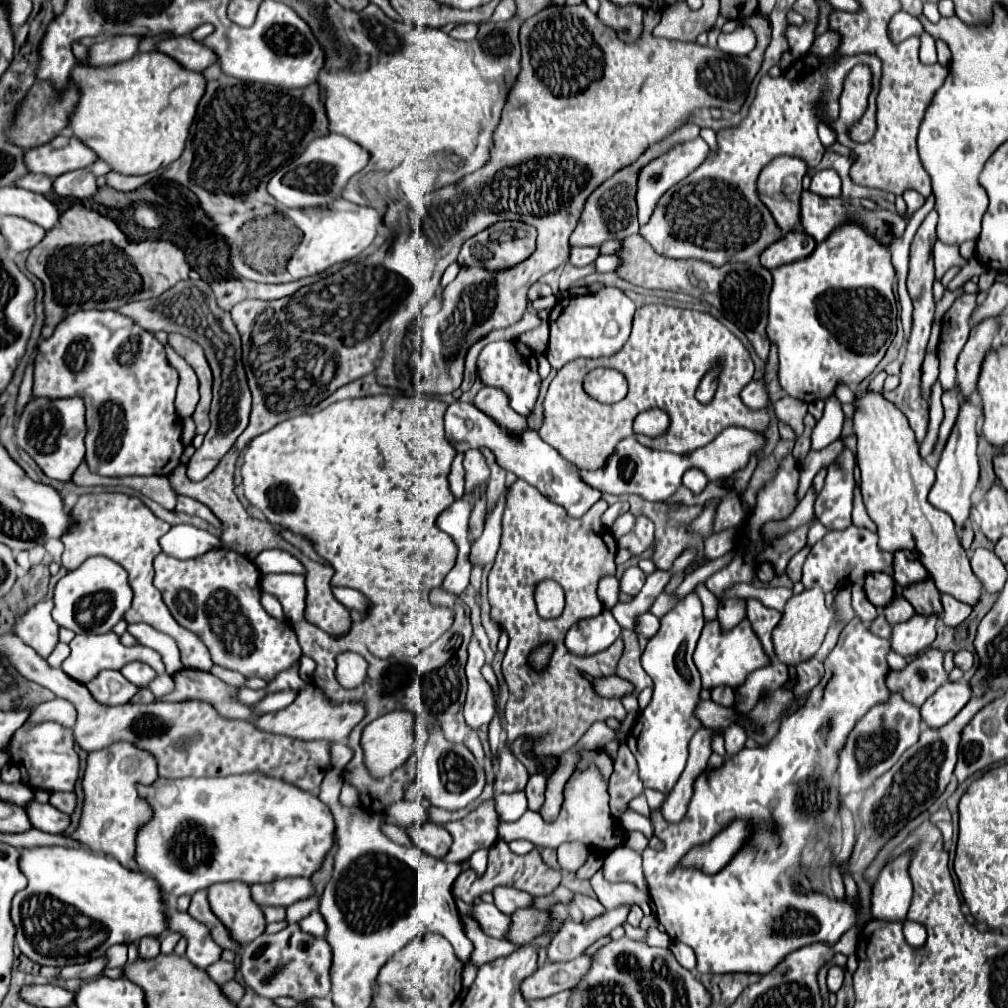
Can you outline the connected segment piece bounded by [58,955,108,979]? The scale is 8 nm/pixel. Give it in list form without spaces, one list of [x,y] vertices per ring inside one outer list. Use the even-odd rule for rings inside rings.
[[[102,955],[100,959],[90,959],[88,963],[82,965],[68,965],[64,967],[64,971],[58,975],[62,979],[94,979],[96,975],[100,975],[100,971],[106,967],[108,957]]]

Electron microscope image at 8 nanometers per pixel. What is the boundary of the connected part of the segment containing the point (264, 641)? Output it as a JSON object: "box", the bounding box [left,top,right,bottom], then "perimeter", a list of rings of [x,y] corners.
{"box":[154,549,302,683],"perimeter":[[[212,549],[204,553],[202,557],[182,561],[166,553],[160,553],[154,559],[154,569],[156,569],[154,587],[162,593],[162,599],[166,607],[170,609],[172,617],[184,629],[196,633],[204,641],[216,665],[230,671],[238,671],[244,677],[260,677],[270,683],[280,671],[292,667],[294,661],[302,657],[302,651],[292,627],[268,615],[258,603],[258,567],[244,555],[230,549]]]}

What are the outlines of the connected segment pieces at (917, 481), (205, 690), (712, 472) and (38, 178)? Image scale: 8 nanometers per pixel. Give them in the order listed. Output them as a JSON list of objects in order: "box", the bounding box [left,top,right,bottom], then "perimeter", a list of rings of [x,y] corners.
[{"box":[854,391,984,607],"perimeter":[[[866,391],[864,397],[854,401],[854,435],[856,435],[856,453],[858,453],[858,469],[862,473],[862,497],[864,505],[868,509],[870,519],[878,527],[878,537],[880,537],[880,547],[882,551],[898,551],[898,549],[908,549],[918,555],[918,561],[928,569],[934,571],[930,573],[934,581],[938,583],[940,593],[950,593],[958,601],[974,607],[984,591],[980,579],[974,575],[968,555],[958,543],[958,535],[954,529],[954,523],[950,523],[950,517],[936,507],[928,503],[928,491],[934,485],[934,469],[920,457],[918,453],[918,441],[914,437],[914,431],[908,425],[906,415],[894,407],[892,401],[888,401],[882,393],[876,391]]]},{"box":[164,669,248,719],"perimeter":[[[182,669],[174,675],[176,689],[164,697],[164,701],[186,701],[186,699],[204,699],[216,707],[222,717],[230,719],[248,719],[248,705],[242,705],[234,699],[238,689],[222,683],[212,673]]]},{"box":[700,427,764,481],"perimeter":[[[726,427],[712,443],[700,449],[700,469],[708,481],[728,479],[738,467],[746,467],[750,453],[760,451],[764,439],[744,427]]]},{"box":[14,173,54,193],"perimeter":[[[28,173],[28,175],[20,177],[14,185],[16,187],[22,187],[22,189],[28,189],[28,191],[34,191],[34,193],[48,193],[48,191],[52,191],[52,181],[54,179],[50,179],[46,175]]]}]

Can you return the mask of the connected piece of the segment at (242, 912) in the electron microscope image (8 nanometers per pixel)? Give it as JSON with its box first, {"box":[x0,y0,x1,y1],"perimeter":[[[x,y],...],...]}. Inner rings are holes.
{"box":[208,881,264,947],"perimeter":[[[242,881],[214,883],[208,887],[208,903],[238,945],[244,947],[264,933],[262,907],[250,899],[250,885]]]}

